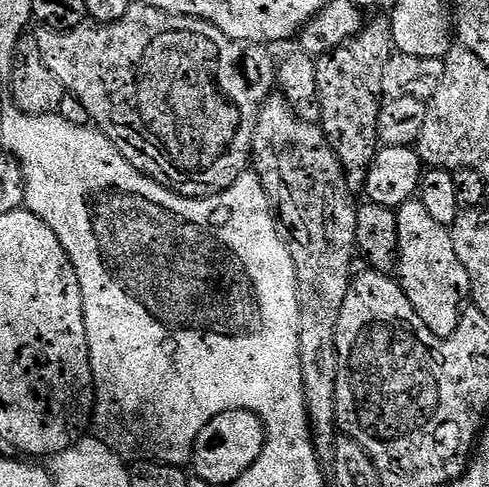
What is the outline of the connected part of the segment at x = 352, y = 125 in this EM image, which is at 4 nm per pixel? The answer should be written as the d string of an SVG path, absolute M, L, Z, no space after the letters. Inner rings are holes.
M366 23L355 36L341 43L338 48L330 48L324 56L316 57L317 69L317 101L321 107L319 127L325 133L325 139L335 150L339 150L339 159L344 171L360 173L367 164L367 154L361 149L361 140L357 136L349 136L352 132L365 132L374 127L375 105L379 92L379 73L385 60L391 55L391 37L386 25Z

